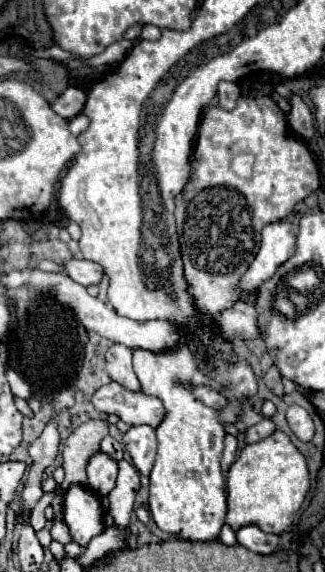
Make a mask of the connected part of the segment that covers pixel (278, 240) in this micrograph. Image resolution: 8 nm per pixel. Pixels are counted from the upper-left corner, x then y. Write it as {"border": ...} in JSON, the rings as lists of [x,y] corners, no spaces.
{"border":[[[280,220],[280,222],[264,226],[260,250],[240,282],[242,294],[246,294],[250,290],[258,290],[258,286],[264,280],[272,278],[276,268],[294,254],[296,232],[298,232],[296,224],[292,224],[288,220]]]}

